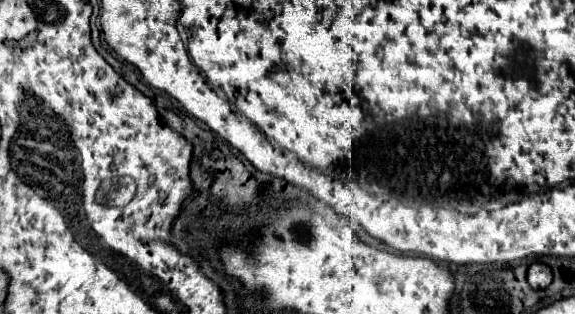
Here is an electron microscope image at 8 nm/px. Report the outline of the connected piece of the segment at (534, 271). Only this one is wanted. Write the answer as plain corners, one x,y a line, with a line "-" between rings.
533,262
533,264
529,266
527,280
529,280
529,284
531,284
533,288
543,290
543,288
547,288
547,286
551,284
551,268
545,266
545,264
541,264
541,262

